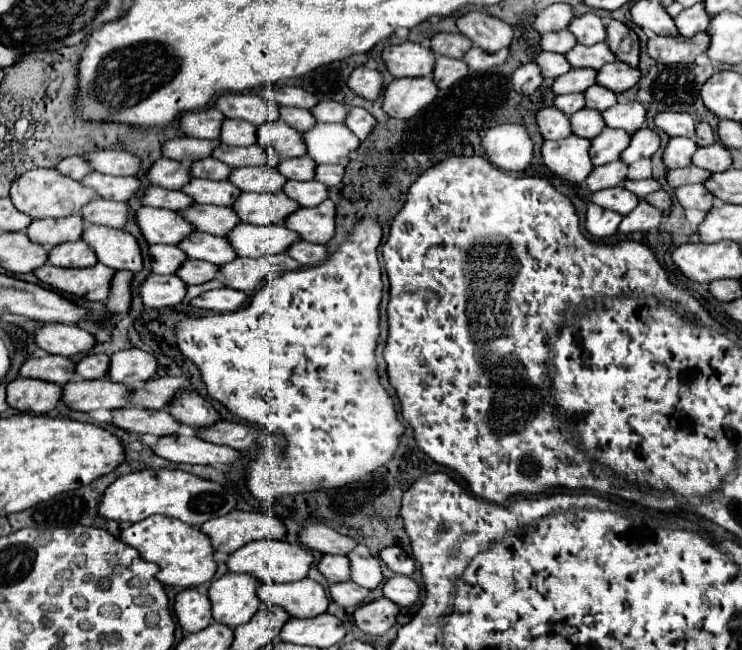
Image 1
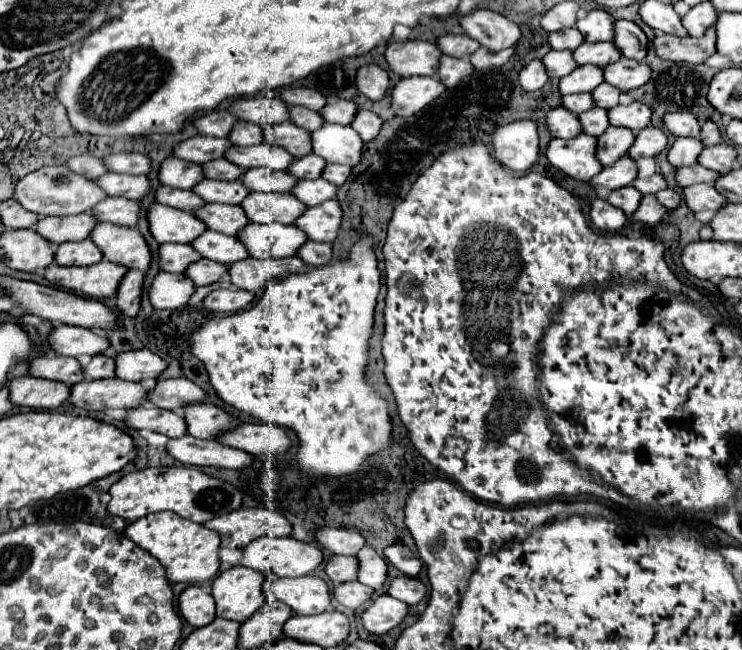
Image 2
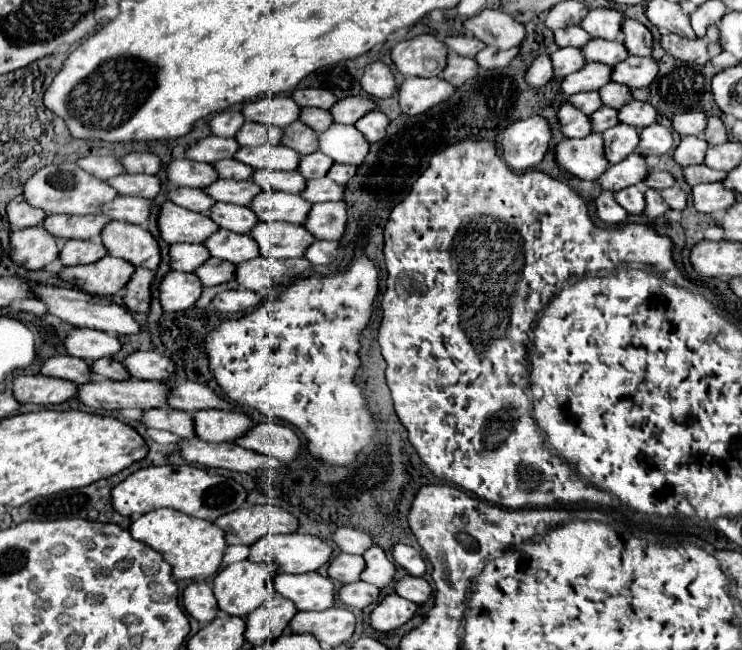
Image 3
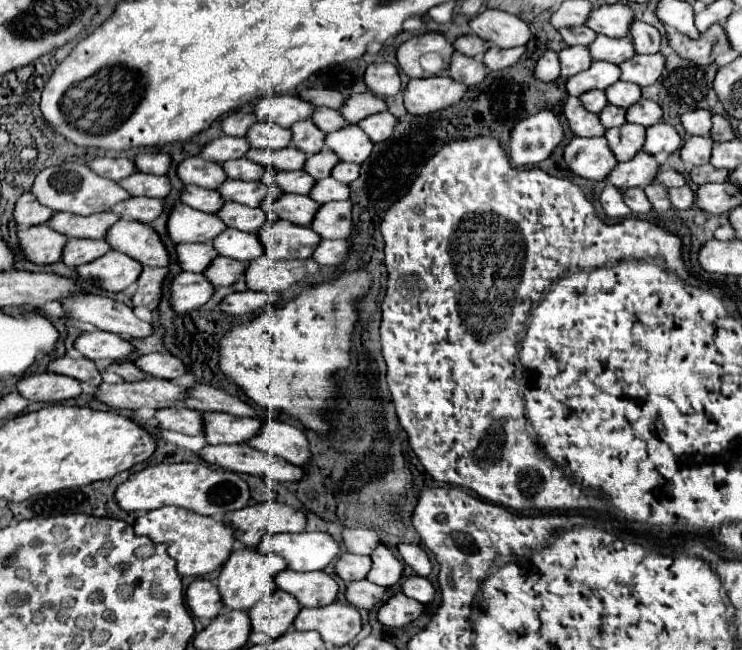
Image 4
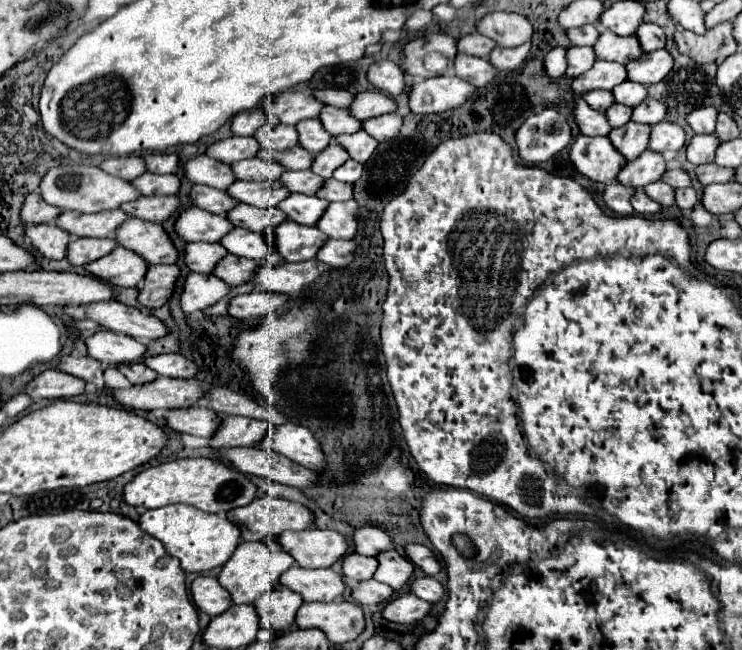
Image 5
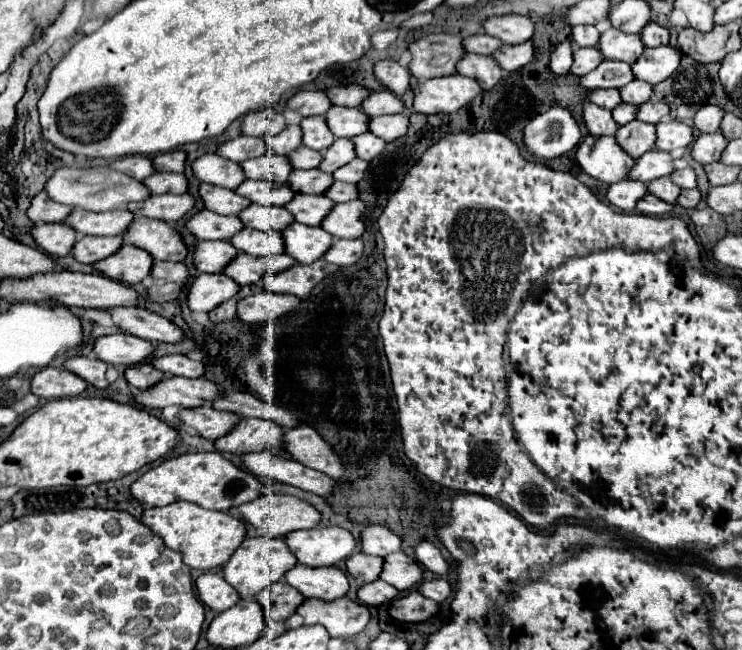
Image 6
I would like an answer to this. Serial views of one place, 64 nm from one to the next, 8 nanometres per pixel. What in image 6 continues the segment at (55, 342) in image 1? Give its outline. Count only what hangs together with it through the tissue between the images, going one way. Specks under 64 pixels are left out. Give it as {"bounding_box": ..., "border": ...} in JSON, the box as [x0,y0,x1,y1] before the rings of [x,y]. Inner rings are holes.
{"bounding_box":[92,334,154,366],"border":[[[110,334],[96,338],[92,352],[106,364],[134,366],[144,362],[154,352],[154,346],[130,334]]]}

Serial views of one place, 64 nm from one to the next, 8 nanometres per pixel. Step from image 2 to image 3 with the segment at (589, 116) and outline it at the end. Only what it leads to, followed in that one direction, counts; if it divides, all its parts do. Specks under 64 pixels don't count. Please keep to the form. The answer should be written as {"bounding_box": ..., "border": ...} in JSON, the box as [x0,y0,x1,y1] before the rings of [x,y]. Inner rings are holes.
{"bounding_box":[590,108,616,132],"border":[[[598,108],[596,112],[590,114],[590,124],[592,124],[592,132],[604,132],[612,126],[616,126],[616,110],[612,108]]]}

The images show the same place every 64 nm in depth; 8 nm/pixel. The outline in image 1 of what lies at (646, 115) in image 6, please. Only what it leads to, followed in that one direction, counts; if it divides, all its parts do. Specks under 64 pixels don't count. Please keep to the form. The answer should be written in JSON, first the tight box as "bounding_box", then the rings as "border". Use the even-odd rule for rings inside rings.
{"bounding_box":[602,102,646,134],"border":[[[626,102],[626,104],[614,104],[608,110],[602,112],[604,124],[608,128],[622,128],[628,134],[634,134],[640,130],[646,122],[646,110],[638,102]]]}

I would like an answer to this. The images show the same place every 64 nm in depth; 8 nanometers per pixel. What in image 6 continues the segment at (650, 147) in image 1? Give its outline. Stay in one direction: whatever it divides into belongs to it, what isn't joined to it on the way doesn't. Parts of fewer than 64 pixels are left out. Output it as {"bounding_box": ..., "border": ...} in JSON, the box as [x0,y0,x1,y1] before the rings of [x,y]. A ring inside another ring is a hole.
{"bounding_box":[656,120,694,152],"border":[[[664,120],[656,124],[656,148],[670,152],[676,148],[686,148],[694,140],[692,128],[676,120]]]}

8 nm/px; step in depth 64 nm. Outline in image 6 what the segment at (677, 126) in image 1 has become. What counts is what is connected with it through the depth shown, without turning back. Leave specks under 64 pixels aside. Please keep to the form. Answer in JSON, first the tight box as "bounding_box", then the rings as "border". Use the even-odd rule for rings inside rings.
{"bounding_box":[694,106,724,132],"border":[[[704,106],[700,108],[696,114],[694,114],[694,126],[700,130],[700,132],[718,132],[720,130],[720,120],[724,116],[724,110],[722,108],[716,108],[716,106]]]}

